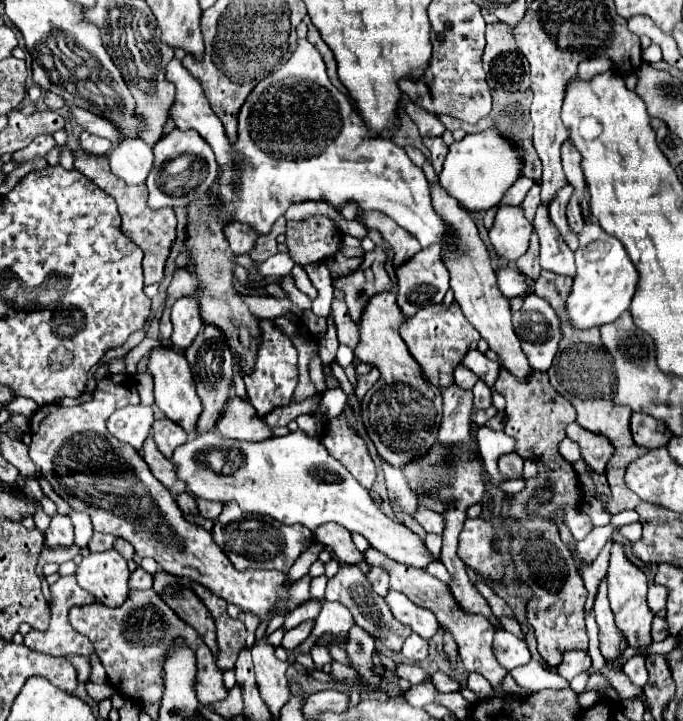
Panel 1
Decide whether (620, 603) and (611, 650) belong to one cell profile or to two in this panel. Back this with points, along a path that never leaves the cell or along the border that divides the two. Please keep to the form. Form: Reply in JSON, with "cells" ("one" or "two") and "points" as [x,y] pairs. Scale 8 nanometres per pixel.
{"cells":"two","points":[[606,579],[608,584],[608,603],[610,603],[619,630],[627,639],[628,646]]}

